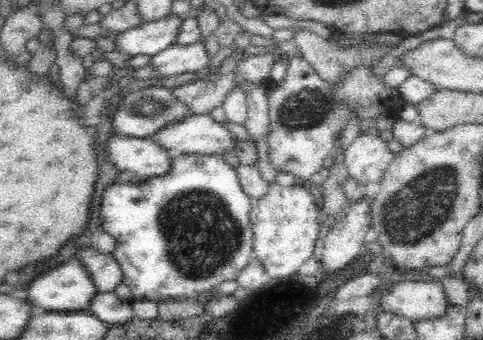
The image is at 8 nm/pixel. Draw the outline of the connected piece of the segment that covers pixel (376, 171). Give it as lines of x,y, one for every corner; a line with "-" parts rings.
366,132
344,149
344,155
349,176
364,185
380,183
395,157
386,141

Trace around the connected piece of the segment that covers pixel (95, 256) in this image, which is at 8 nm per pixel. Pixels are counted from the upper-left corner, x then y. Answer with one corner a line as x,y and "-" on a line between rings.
86,246
76,250
74,257
84,265
97,293
113,292
122,283
122,269
112,255

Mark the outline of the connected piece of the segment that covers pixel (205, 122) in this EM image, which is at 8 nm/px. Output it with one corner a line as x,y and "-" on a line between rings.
208,113
176,118
149,138
159,148
166,149
172,159
188,154
222,155
236,148
235,136

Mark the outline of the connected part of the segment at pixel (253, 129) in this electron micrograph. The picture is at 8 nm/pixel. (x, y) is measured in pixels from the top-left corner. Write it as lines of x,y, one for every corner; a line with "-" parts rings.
240,81
239,85
245,90
247,96
248,114
242,126
248,133
248,141
257,148
258,142
266,136
269,128
266,94
261,84

